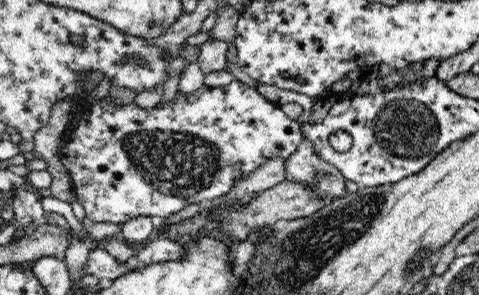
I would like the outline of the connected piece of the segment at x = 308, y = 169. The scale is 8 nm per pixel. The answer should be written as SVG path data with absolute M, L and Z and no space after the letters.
M303 140L295 154L285 161L286 180L292 179L303 184L316 184L320 196L332 201L335 197L347 194L346 178L331 164L325 163L315 151L313 145Z

